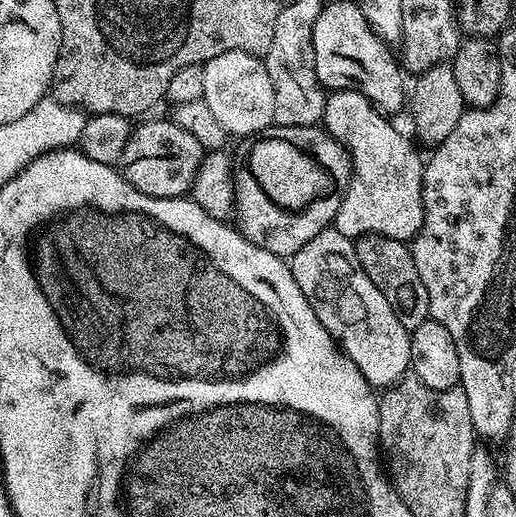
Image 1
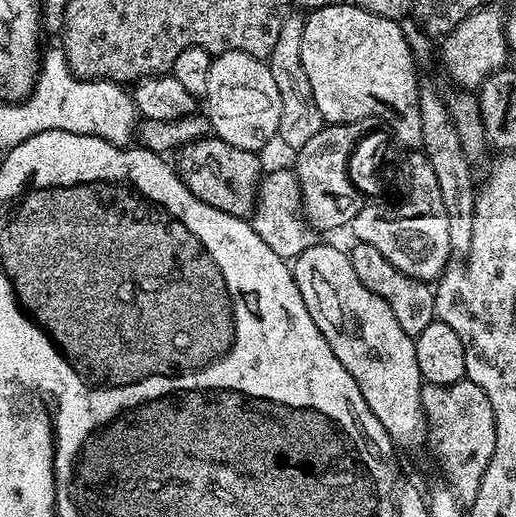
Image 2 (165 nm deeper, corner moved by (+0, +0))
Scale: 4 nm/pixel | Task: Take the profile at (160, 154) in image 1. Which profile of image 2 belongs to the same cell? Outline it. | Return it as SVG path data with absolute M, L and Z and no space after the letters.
M208 134L203 139L190 141L181 147L178 155L180 157L174 160L174 167L194 198L231 216L251 217L256 207L256 189L260 186L262 175L261 157L257 153L230 146L230 142Z

